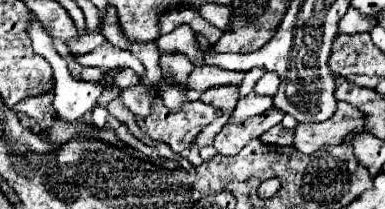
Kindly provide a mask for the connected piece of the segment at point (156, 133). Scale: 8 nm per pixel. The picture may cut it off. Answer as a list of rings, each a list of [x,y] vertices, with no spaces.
[[[156,93],[156,99],[154,99],[154,107],[152,107],[152,113],[144,119],[144,133],[156,141],[162,141],[166,143],[174,153],[181,153],[185,149],[188,149],[192,145],[192,141],[196,139],[196,135],[202,131],[204,125],[208,125],[210,121],[214,121],[216,117],[220,115],[220,111],[211,105],[202,104],[198,102],[186,102],[182,105],[182,109],[178,111],[172,111],[164,105],[162,99],[158,99],[158,93]]]

